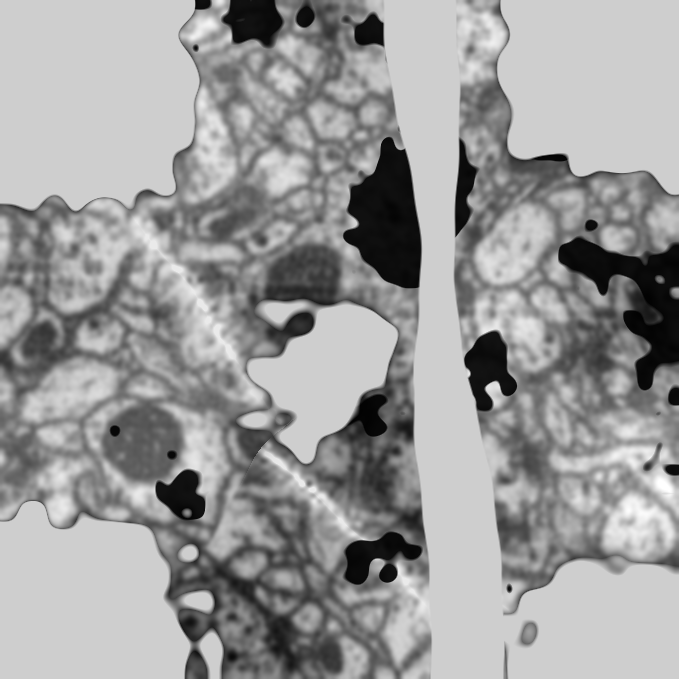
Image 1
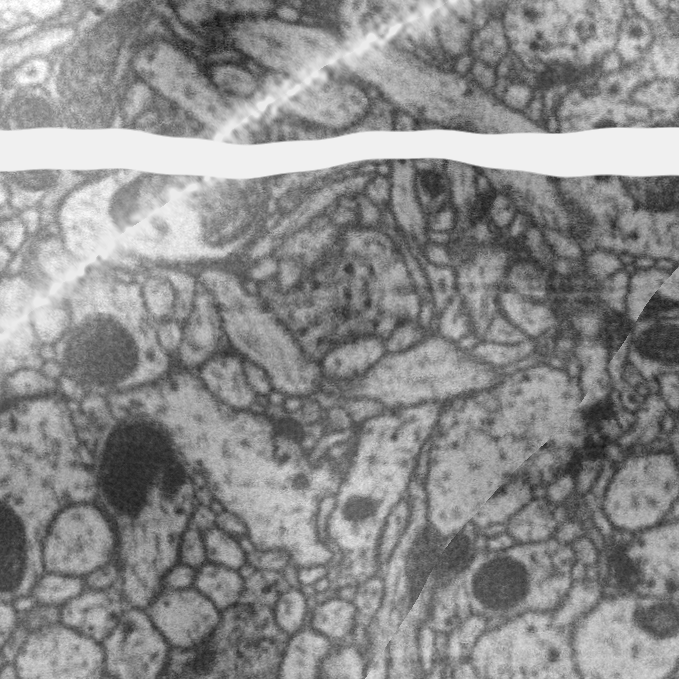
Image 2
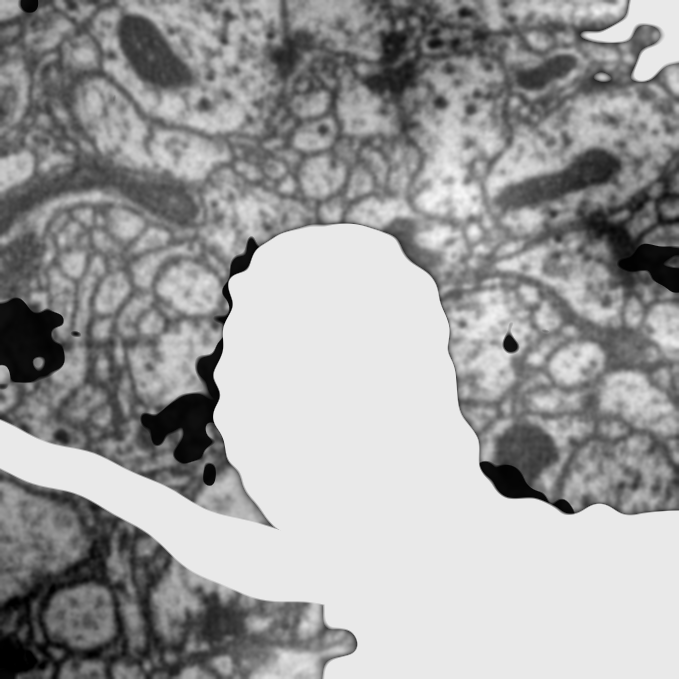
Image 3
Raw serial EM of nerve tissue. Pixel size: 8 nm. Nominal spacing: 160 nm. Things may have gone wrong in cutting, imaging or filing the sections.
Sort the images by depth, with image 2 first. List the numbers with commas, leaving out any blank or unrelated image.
2, 1, 3

